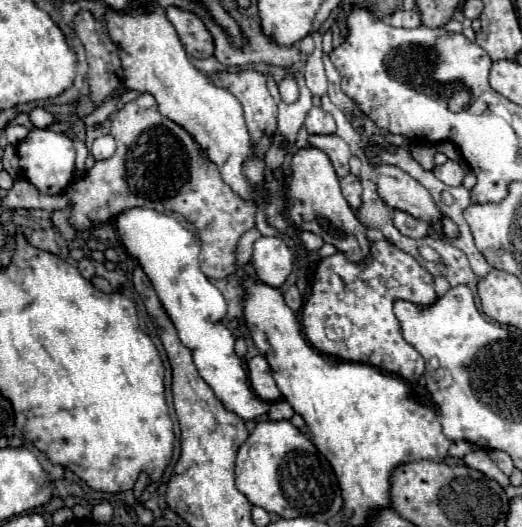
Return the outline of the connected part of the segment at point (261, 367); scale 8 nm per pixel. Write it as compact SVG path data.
M256 355L254 359L248 361L248 377L250 377L254 393L260 399L272 403L272 401L278 401L282 397L282 393L278 391L278 387L274 383L270 365L268 365L268 361L266 361L264 355Z

